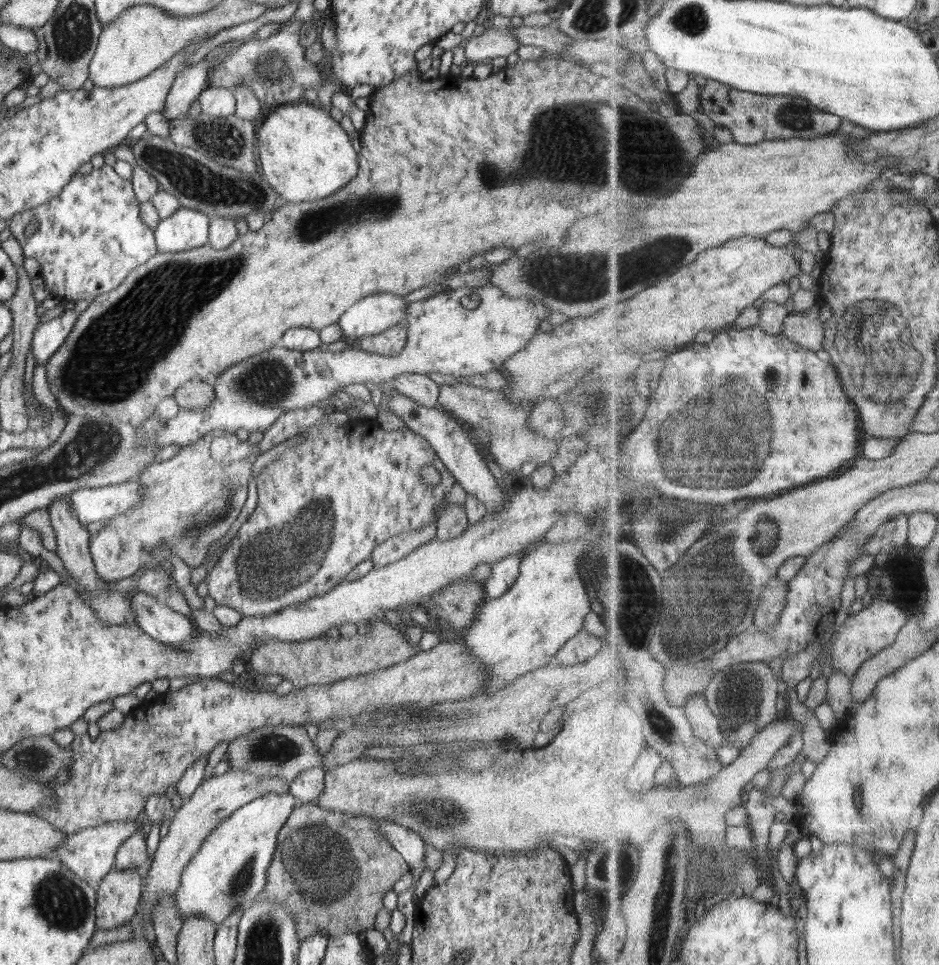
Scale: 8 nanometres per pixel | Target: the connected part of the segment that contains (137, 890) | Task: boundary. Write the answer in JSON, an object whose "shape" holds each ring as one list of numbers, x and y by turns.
{"shape":[[137,869,112,870,95,889,96,930,128,923,141,902,141,878]]}

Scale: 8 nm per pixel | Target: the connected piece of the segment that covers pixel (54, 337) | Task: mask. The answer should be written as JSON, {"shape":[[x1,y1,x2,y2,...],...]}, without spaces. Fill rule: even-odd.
{"shape":[[78,301,74,310,65,310,62,316,52,318,38,327,35,330,31,346,34,358,36,358,36,366,44,365,48,362,50,356,58,350,65,338,72,332,78,316,86,310,91,302]]}

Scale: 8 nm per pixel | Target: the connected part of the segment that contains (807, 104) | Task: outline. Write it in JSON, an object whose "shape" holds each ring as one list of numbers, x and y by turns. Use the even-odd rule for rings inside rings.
{"shape":[[709,78,703,89,702,111,716,124,729,127,742,144,760,144,767,140,794,138,816,139,834,133,844,126,844,117,826,112,807,98,796,95,767,95,732,87]]}

